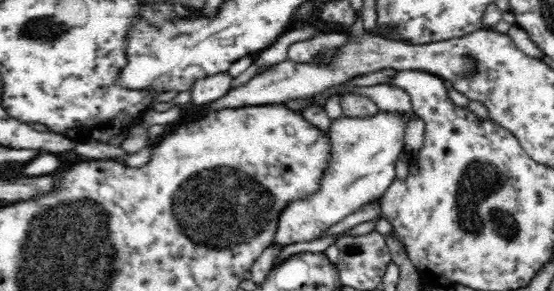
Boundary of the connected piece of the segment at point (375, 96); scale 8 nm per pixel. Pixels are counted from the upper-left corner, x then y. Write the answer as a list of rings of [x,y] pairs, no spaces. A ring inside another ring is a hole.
[[[388,83],[353,89],[352,92],[372,98],[379,110],[400,114],[413,113],[412,103],[407,94],[398,87],[391,87]]]

